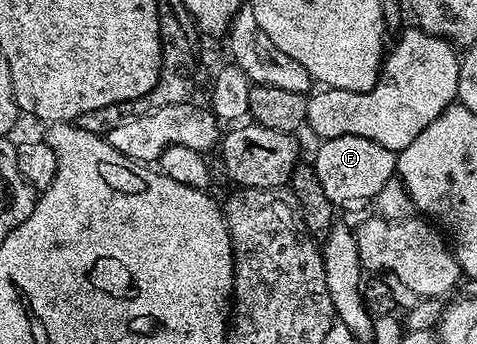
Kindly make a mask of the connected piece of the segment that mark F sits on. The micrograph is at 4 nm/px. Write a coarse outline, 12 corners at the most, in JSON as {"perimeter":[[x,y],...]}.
{"perimeter":[[364,136],[323,139],[312,159],[342,211],[371,203],[397,153]]}

